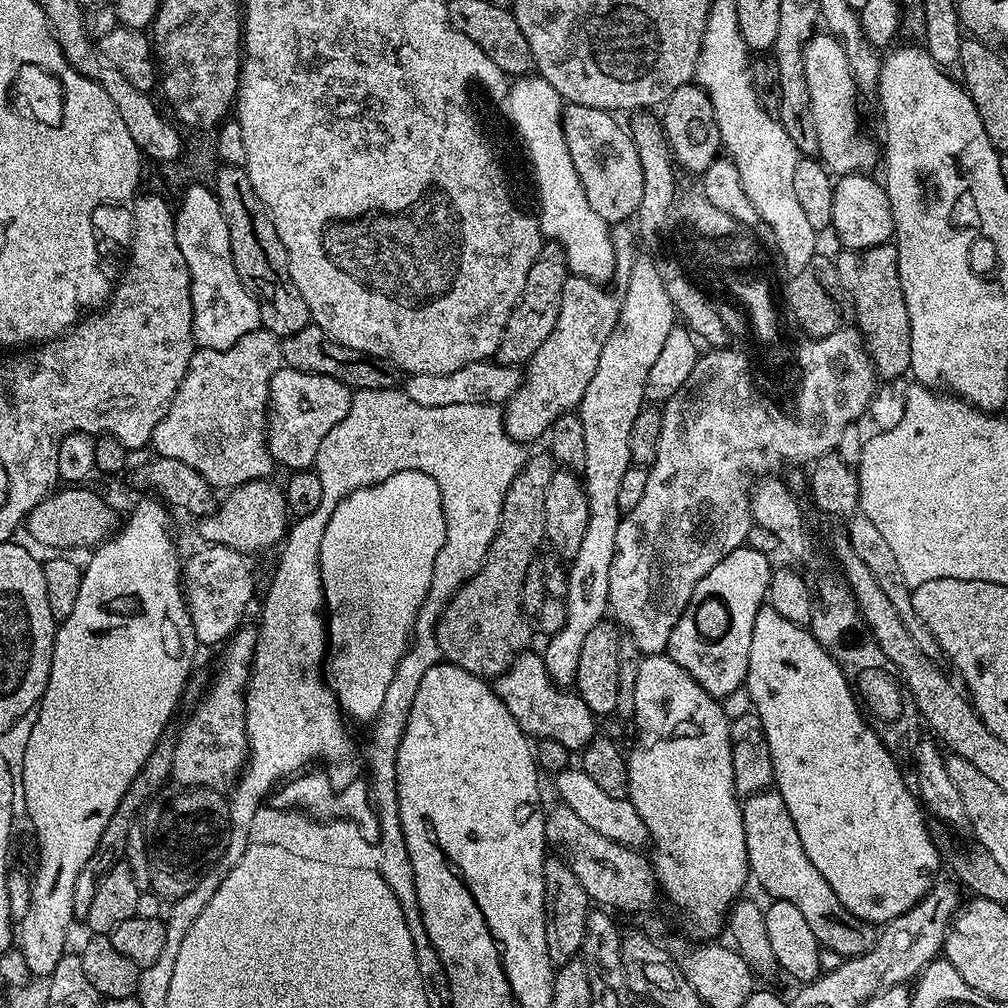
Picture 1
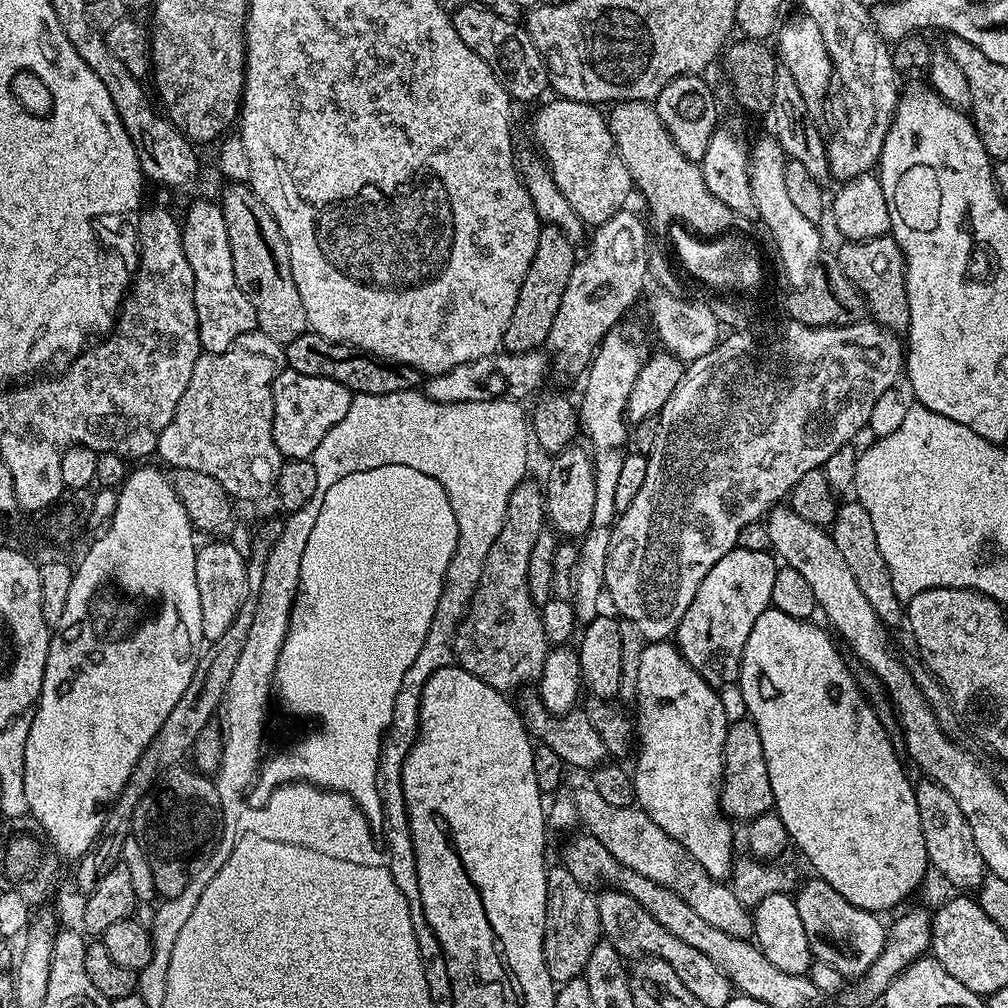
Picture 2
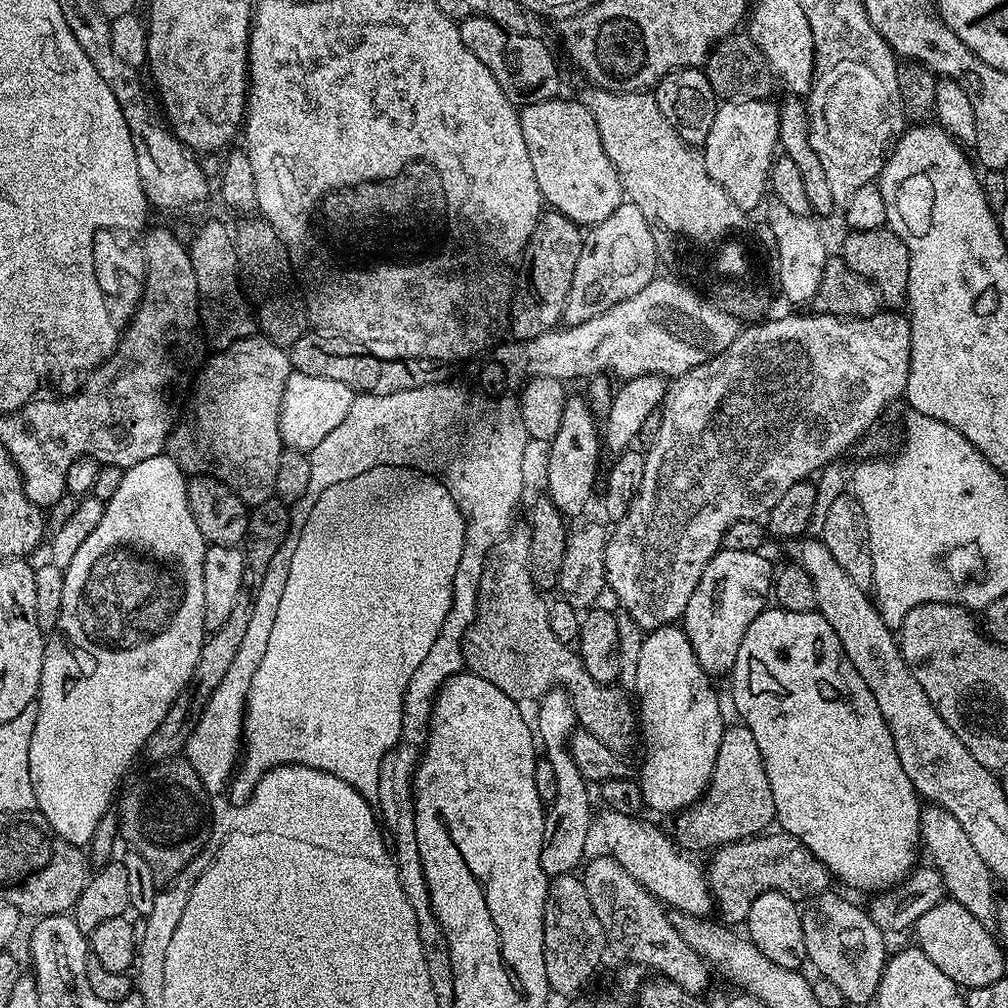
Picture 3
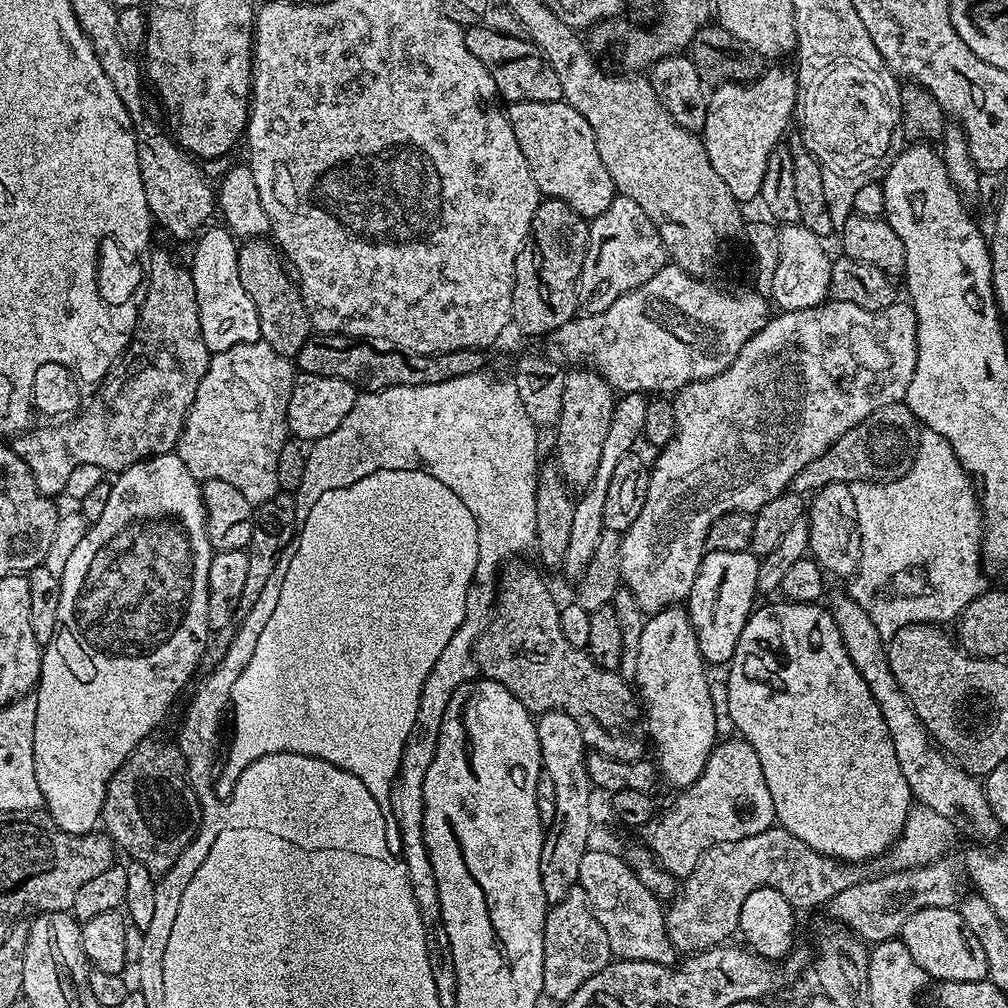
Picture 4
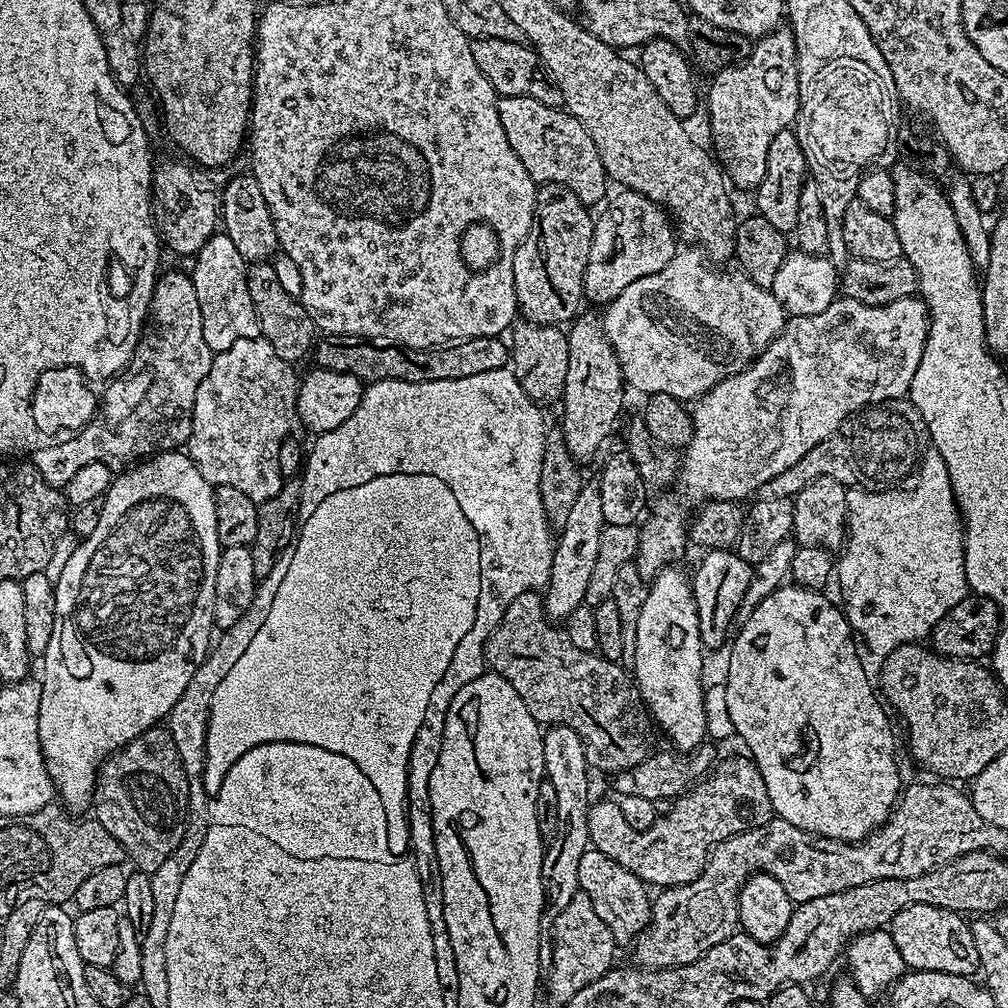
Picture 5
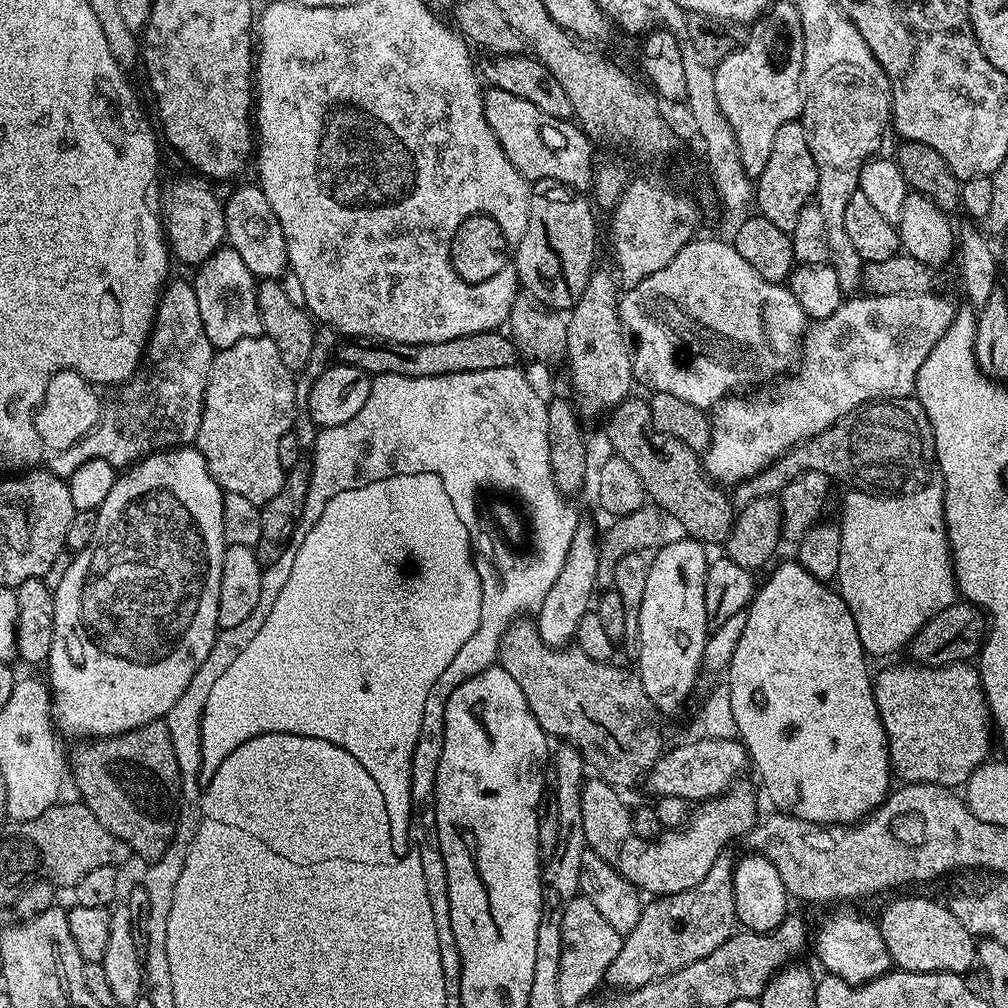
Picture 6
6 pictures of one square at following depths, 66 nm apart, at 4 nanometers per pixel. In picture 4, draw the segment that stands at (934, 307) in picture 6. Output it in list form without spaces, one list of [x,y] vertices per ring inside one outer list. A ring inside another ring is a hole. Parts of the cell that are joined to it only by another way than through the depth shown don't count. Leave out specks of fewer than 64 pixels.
[[[829,299],[819,304],[817,308],[793,312],[777,311],[766,322],[766,326],[758,330],[758,334],[754,334],[754,338],[750,338],[746,346],[742,346],[738,358],[734,358],[732,365],[722,370],[722,374],[714,374],[714,378],[690,382],[675,393],[671,406],[676,419],[676,432],[672,435],[672,441],[659,449],[657,456],[660,457],[656,460],[656,468],[654,464],[648,477],[646,503],[642,505],[642,514],[638,514],[634,526],[627,528],[620,538],[620,578],[623,587],[628,588],[630,594],[634,594],[638,606],[645,614],[660,612],[663,608],[670,608],[687,601],[690,590],[694,586],[694,578],[698,578],[698,570],[708,542],[708,532],[716,525],[718,518],[731,512],[756,513],[759,508],[766,506],[766,502],[789,491],[794,474],[798,474],[798,470],[805,469],[806,466],[810,466],[810,462],[826,454],[826,450],[830,450],[842,438],[842,434],[858,426],[858,422],[862,422],[871,412],[877,412],[882,406],[899,404],[903,401],[906,390],[916,373],[917,334],[918,322],[911,303],[908,302],[897,302],[875,312],[862,310],[861,306],[851,302]]]

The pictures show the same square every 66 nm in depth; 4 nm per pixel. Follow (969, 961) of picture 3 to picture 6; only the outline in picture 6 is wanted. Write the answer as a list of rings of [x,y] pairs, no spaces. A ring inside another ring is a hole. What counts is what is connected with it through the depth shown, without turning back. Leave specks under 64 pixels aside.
[[[904,896],[901,900],[892,900],[885,906],[884,913],[878,916],[878,923],[882,930],[882,942],[886,942],[892,963],[901,972],[964,974],[971,964],[977,963],[977,941],[941,901],[939,904],[924,896]]]

